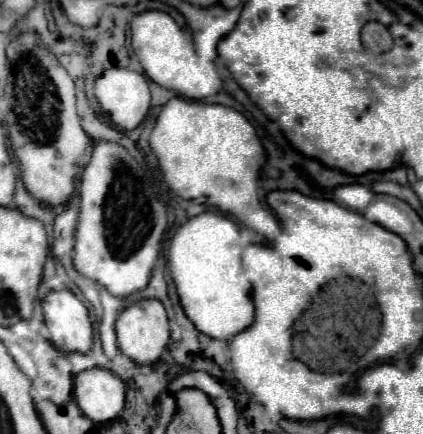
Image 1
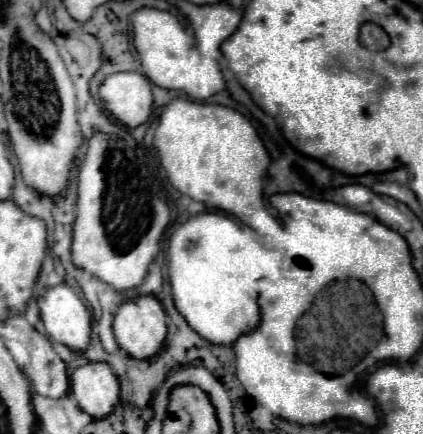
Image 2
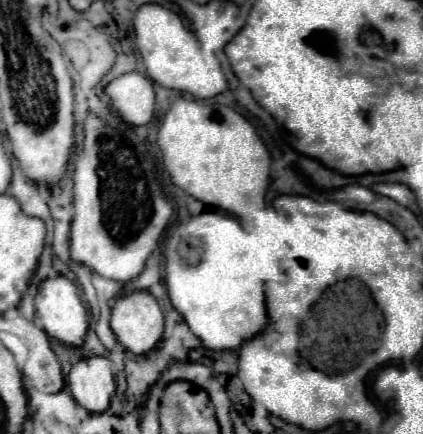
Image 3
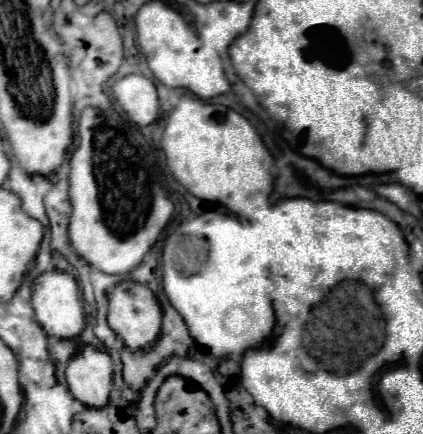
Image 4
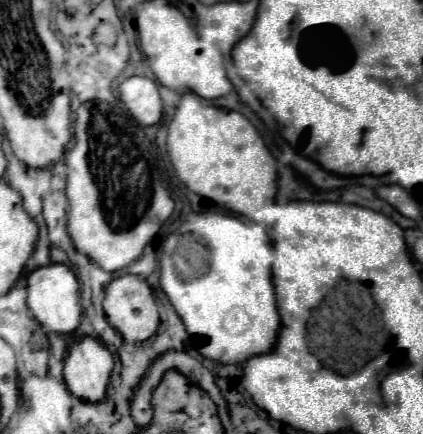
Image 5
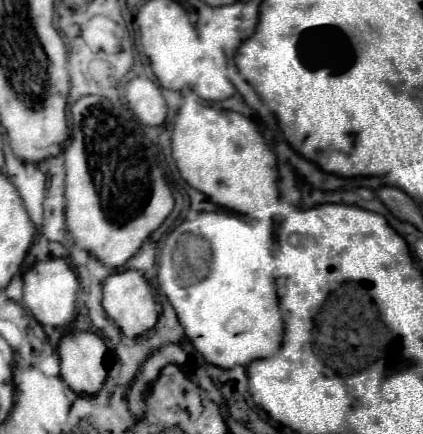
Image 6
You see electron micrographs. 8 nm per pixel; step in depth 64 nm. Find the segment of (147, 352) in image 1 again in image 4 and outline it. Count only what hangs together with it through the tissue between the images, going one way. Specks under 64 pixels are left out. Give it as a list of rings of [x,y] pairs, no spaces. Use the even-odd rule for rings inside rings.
[[[120,282],[108,294],[108,326],[124,340],[124,344],[132,350],[144,348],[160,334],[162,326],[162,312],[158,300],[154,298],[152,290],[140,282]]]

